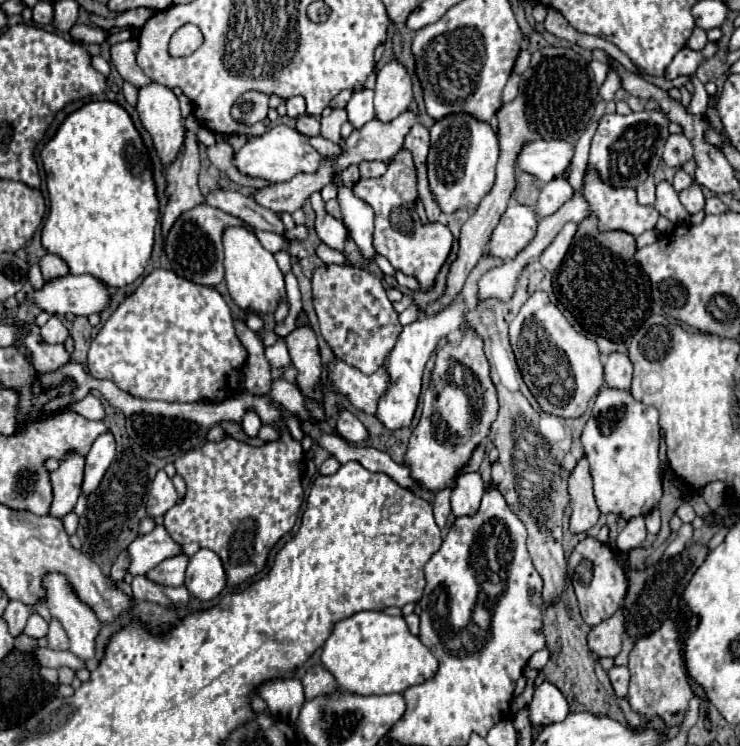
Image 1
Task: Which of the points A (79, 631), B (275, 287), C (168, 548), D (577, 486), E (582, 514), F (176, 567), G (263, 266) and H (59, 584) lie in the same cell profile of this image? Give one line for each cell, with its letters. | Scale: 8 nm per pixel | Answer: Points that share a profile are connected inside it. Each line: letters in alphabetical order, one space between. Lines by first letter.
A H
B G
C
D E
F

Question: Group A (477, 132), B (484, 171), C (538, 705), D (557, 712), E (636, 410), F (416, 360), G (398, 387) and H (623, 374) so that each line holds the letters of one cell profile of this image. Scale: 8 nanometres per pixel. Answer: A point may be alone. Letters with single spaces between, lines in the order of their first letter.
A B
C D
E
F G
H

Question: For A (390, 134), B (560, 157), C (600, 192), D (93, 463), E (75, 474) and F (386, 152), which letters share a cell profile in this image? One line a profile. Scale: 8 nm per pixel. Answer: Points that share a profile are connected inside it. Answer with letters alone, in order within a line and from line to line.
A F
B
C
D
E

